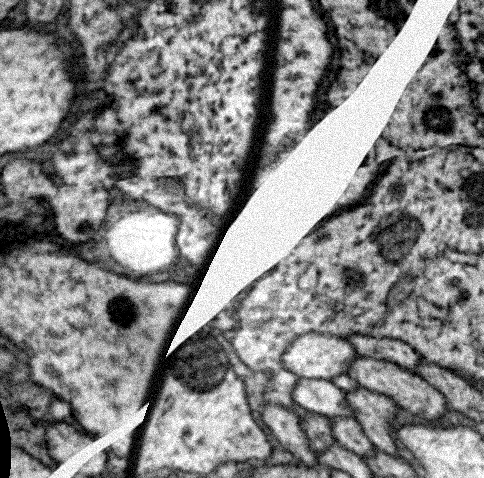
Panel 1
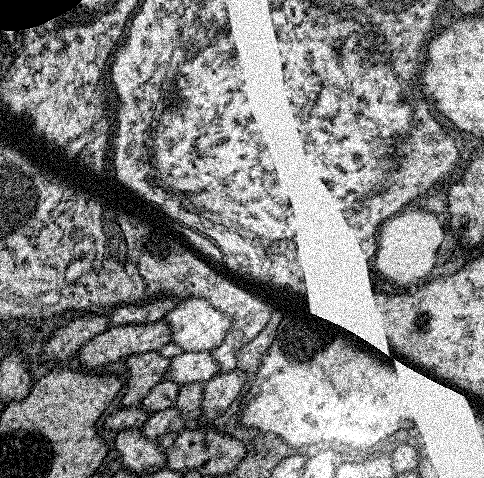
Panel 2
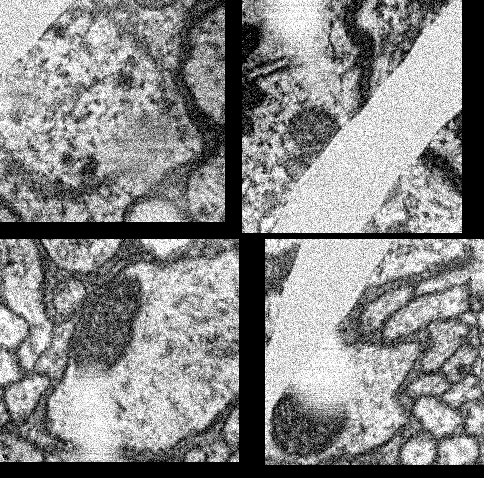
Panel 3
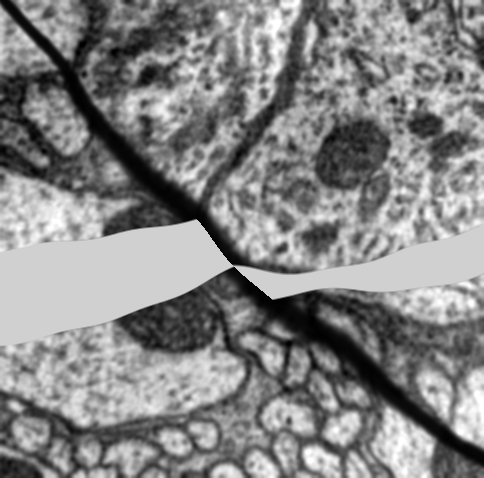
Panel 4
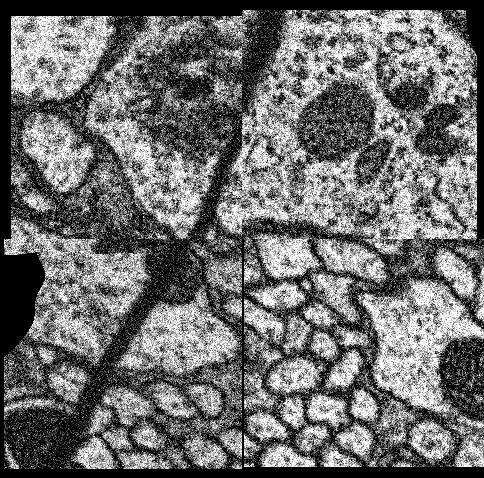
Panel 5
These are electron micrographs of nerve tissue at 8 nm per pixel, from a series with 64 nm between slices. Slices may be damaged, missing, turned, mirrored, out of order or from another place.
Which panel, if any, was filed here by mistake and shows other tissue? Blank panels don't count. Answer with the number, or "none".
none

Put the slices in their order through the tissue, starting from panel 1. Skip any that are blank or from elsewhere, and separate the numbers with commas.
1, 2, 3, 4, 5

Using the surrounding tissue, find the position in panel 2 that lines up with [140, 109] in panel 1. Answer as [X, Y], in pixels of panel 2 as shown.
[369, 109]

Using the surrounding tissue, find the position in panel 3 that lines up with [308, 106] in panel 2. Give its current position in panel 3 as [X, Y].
[84, 90]

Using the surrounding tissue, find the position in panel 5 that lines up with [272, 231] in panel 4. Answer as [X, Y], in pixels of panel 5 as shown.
[267, 201]

